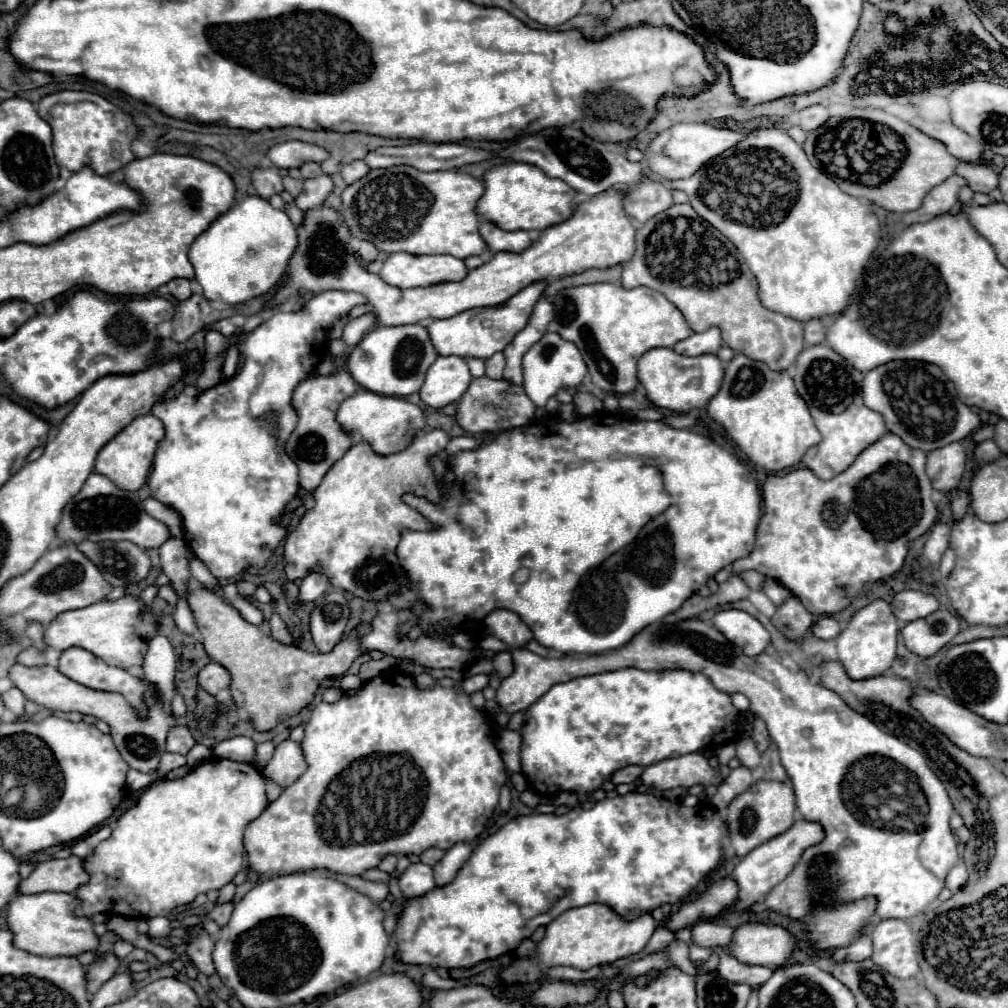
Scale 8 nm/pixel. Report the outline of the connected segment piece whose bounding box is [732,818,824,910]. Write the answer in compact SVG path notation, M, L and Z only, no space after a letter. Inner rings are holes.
M798 818L790 830L760 844L756 850L752 850L748 856L744 856L738 862L738 866L732 870L732 878L736 878L738 886L740 886L736 910L744 910L750 904L762 900L776 884L780 884L796 868L796 862L800 862L800 854L804 854L804 850L808 850L808 846L816 846L816 842L820 842L820 838L824 838L824 830L820 830L820 822L804 822L804 818Z

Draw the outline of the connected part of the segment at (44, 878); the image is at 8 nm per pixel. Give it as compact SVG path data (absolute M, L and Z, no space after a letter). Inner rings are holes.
M76 856L64 860L40 862L38 868L20 882L18 894L40 894L40 892L76 892L90 880L82 860Z

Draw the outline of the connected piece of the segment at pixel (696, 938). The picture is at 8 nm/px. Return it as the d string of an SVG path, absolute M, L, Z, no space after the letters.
M702 922L692 928L692 944L702 948L724 948L730 942L732 928L714 922Z

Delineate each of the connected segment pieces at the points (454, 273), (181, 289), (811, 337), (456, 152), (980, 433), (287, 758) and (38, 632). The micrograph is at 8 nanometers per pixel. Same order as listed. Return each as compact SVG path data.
M408 252L390 254L380 270L380 278L396 288L432 286L438 282L462 280L468 268L454 256L416 256Z
M174 278L174 280L170 280L168 284L168 292L176 298L176 300L188 300L190 298L190 282L188 280L184 280L184 278Z
M812 318L804 324L804 342L806 346L816 346L826 342L826 328L820 318Z
M414 142L406 146L392 146L392 148L376 148L372 150L364 162L376 168L390 168L398 164L408 164L424 172L432 170L452 170L464 164L480 162L490 158L484 150L474 150L462 144L430 144L430 142Z
M980 426L980 428L972 434L970 442L972 442L972 446L976 446L976 444L980 444L980 442L992 438L992 434L994 434L994 428L992 428L992 426Z
M284 740L276 746L274 758L264 768L264 776L274 780L276 784L280 784L282 788L286 788L300 774L304 774L306 768L308 768L308 764L304 762L302 746L294 740Z
M31 622L25 632L26 636L34 642L34 646L40 651L44 651L47 648L44 643L43 632L40 624L37 622Z

